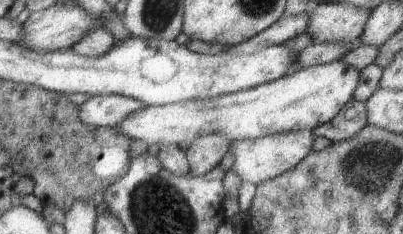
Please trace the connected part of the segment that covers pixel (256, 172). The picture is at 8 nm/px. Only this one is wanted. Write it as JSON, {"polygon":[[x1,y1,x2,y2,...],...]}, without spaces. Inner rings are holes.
{"polygon":[[308,129,270,134,255,139,236,139,230,142,230,150,228,150,234,158,231,168,240,176,243,183,259,185,292,170,302,158,312,152,314,140,314,134]]}

